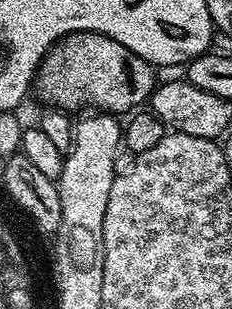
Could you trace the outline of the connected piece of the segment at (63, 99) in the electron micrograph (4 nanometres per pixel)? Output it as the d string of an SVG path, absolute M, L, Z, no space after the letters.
M75 32L53 44L36 69L34 96L52 110L69 114L81 110L99 110L109 114L131 113L149 99L158 83L157 69L147 64L122 42L97 32Z

